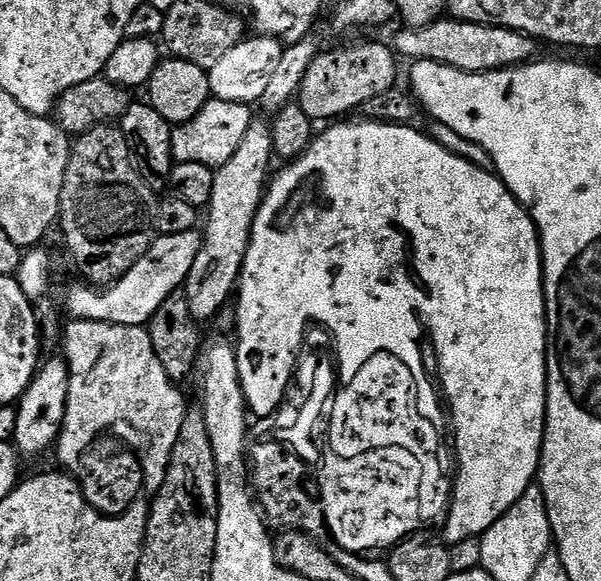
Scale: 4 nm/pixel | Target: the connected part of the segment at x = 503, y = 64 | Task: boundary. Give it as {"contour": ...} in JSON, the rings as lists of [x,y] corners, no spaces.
{"contour":[[[438,18],[425,28],[402,27],[402,32],[397,36],[395,52],[398,57],[406,56],[409,62],[418,60],[434,60],[457,68],[461,72],[493,72],[497,68],[512,68],[518,64],[530,63],[538,55],[538,41],[531,36],[524,36],[510,28],[496,28],[490,24],[472,24],[466,20],[456,18]]]}

